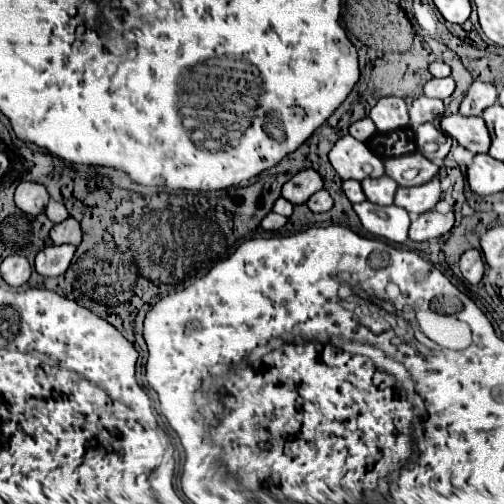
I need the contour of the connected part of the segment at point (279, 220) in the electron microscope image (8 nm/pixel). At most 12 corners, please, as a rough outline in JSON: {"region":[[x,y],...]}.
{"region":[[269,215],[261,221],[265,231],[277,231],[287,223],[287,217]]}

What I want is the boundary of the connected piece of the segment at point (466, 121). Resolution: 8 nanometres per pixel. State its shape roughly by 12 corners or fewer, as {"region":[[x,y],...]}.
{"region":[[449,115],[441,129],[471,153],[491,145],[483,117]]}

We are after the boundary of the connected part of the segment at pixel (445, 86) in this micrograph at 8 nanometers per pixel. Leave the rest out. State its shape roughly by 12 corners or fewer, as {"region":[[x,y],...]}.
{"region":[[453,77],[429,79],[425,95],[447,99],[455,91]]}

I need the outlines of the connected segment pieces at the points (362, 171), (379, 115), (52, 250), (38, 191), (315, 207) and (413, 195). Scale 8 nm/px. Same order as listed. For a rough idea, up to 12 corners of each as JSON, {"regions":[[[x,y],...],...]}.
{"regions":[[[341,137],[329,161],[341,179],[381,177],[383,161],[365,143]],[[383,97],[369,117],[377,131],[409,125],[409,111],[401,97]],[[49,245],[35,257],[43,277],[63,275],[73,245]],[[19,183],[15,205],[41,215],[49,193],[39,183]],[[325,189],[307,201],[313,213],[333,207],[333,199]],[[439,179],[421,187],[399,187],[395,205],[425,213],[441,197]]]}

